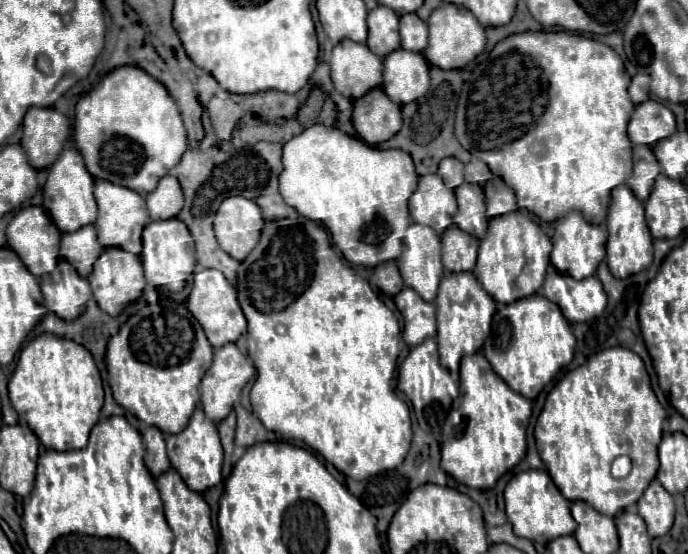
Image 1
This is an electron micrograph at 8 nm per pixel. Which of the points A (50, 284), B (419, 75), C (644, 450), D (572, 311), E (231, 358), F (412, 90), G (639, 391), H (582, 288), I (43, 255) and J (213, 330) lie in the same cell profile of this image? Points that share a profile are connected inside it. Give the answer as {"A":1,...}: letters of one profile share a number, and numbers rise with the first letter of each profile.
{"A":1,"B":2,"C":3,"D":4,"E":5,"F":2,"G":3,"H":4,"I":6,"J":7}

